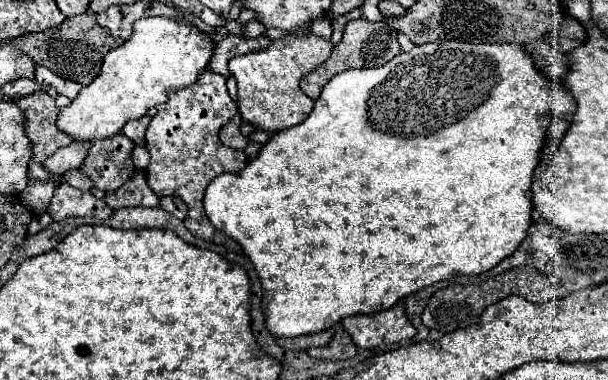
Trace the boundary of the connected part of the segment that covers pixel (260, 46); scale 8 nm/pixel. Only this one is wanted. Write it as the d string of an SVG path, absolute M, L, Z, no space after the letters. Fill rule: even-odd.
M224 36L220 42L216 42L214 48L214 56L210 60L212 70L216 70L218 74L228 78L231 72L228 69L228 60L238 56L238 54L246 54L246 52L254 52L254 50L264 50L266 46L270 46L270 38L266 36L258 36L258 38L242 38L242 36Z

